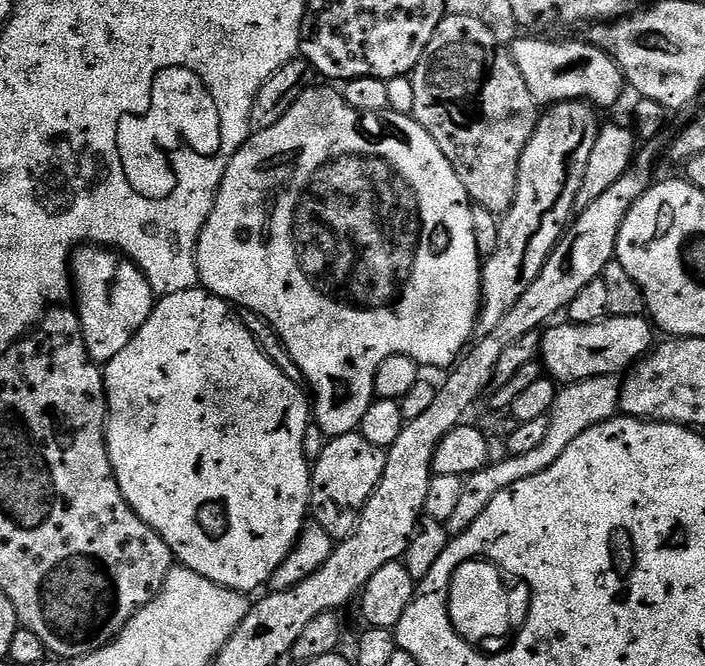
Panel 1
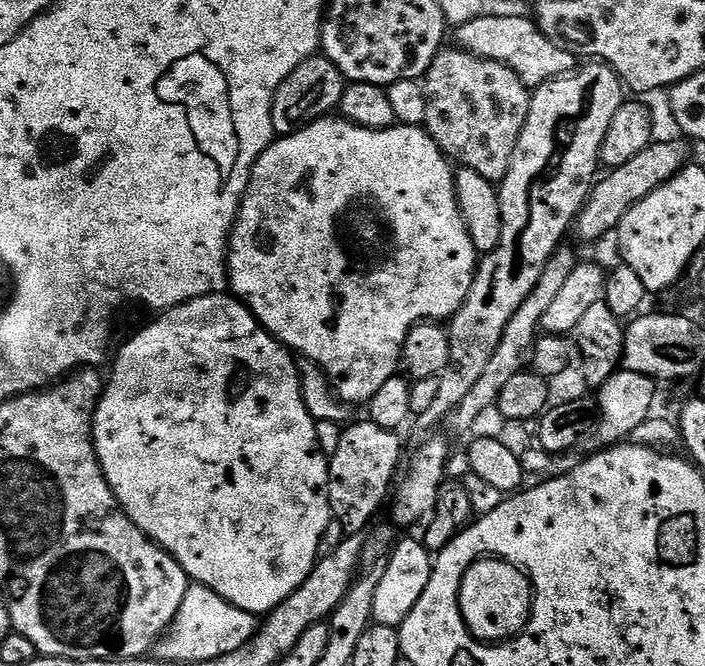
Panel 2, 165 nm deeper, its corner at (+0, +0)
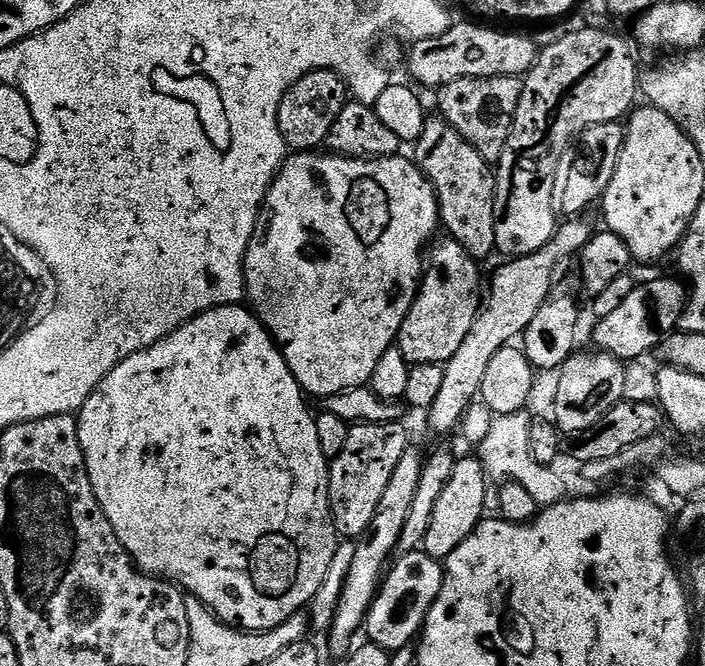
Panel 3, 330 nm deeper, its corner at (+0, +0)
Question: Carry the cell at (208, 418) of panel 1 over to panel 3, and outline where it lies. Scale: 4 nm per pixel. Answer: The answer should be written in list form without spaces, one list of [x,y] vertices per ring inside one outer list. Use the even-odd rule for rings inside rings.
[[[227,304],[226,306],[218,306],[198,314],[193,320],[186,322],[181,328],[174,330],[169,336],[162,338],[154,346],[150,346],[138,354],[130,354],[130,358],[126,358],[118,366],[114,366],[114,370],[110,370],[110,374],[106,374],[106,378],[102,378],[100,385],[92,391],[90,398],[83,404],[78,413],[76,422],[78,426],[78,442],[82,446],[82,454],[86,462],[88,477],[94,486],[94,494],[98,498],[104,517],[108,519],[110,526],[116,532],[120,545],[127,550],[129,556],[132,557],[132,561],[136,563],[136,567],[141,572],[147,572],[150,576],[159,576],[179,586],[189,597],[203,602],[222,623],[232,625],[233,628],[243,629],[245,632],[270,631],[272,628],[282,625],[296,612],[307,609],[314,596],[318,594],[319,587],[322,586],[323,580],[327,576],[327,571],[330,570],[331,559],[334,558],[338,545],[338,533],[336,527],[332,524],[332,511],[328,501],[328,470],[330,462],[322,454],[322,445],[318,442],[316,416],[313,413],[308,413],[307,402],[309,403],[304,389],[294,378],[290,366],[284,361],[284,356],[276,346],[276,341],[264,329],[264,325],[261,324],[255,312],[240,304]]]

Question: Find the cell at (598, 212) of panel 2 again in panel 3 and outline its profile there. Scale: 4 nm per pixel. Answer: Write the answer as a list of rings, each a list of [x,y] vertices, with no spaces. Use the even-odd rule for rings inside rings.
[[[568,218],[557,227],[546,247],[540,248],[534,254],[513,256],[503,261],[504,265],[492,276],[492,289],[489,292],[487,289],[480,313],[476,315],[474,326],[470,326],[470,334],[466,334],[466,339],[462,341],[462,347],[454,353],[454,358],[443,365],[442,391],[426,412],[429,426],[438,435],[444,436],[461,425],[468,407],[478,400],[482,378],[486,378],[486,369],[489,368],[494,354],[523,337],[526,326],[530,326],[534,314],[538,314],[542,302],[546,302],[546,294],[550,294],[550,290],[556,285],[556,271],[559,270],[560,263],[579,254],[593,235],[594,228],[584,218]]]

